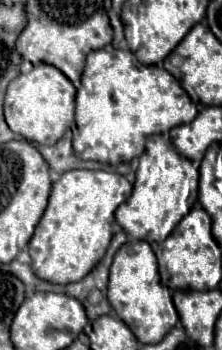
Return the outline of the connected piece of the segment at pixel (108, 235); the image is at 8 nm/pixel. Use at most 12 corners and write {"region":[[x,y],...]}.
{"region":[[70,170],[30,238],[32,270],[82,280],[106,254],[132,184]]}

